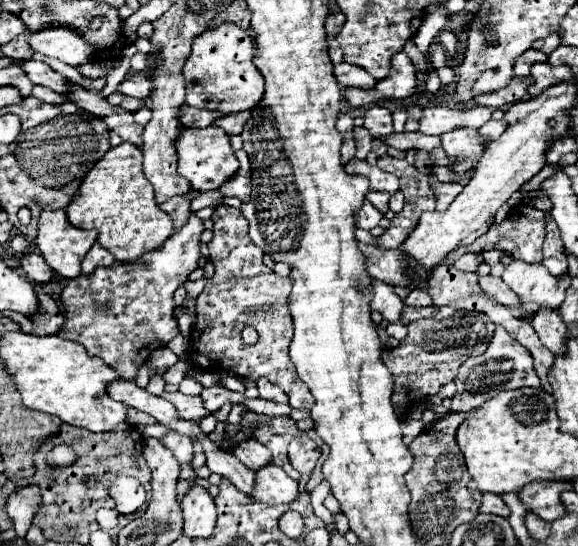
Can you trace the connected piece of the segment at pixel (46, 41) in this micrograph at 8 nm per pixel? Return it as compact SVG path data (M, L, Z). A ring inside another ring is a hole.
M48 27L38 33L30 33L30 47L32 51L60 59L72 67L88 63L96 53L78 31L68 27Z

